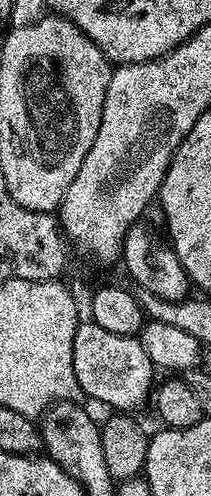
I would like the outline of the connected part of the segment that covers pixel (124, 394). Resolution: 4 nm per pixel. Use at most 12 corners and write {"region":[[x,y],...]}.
{"region":[[76,328],[73,369],[87,398],[135,412],[157,374],[138,337]]}

